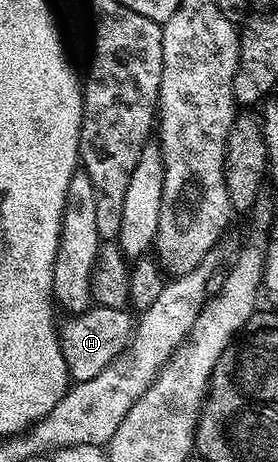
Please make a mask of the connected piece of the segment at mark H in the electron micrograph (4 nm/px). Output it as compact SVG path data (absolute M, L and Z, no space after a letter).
M93 305L84 313L73 314L65 319L64 323L59 323L58 333L62 356L73 383L92 380L98 376L127 349L134 333L134 318L127 309L115 310L109 306Z

